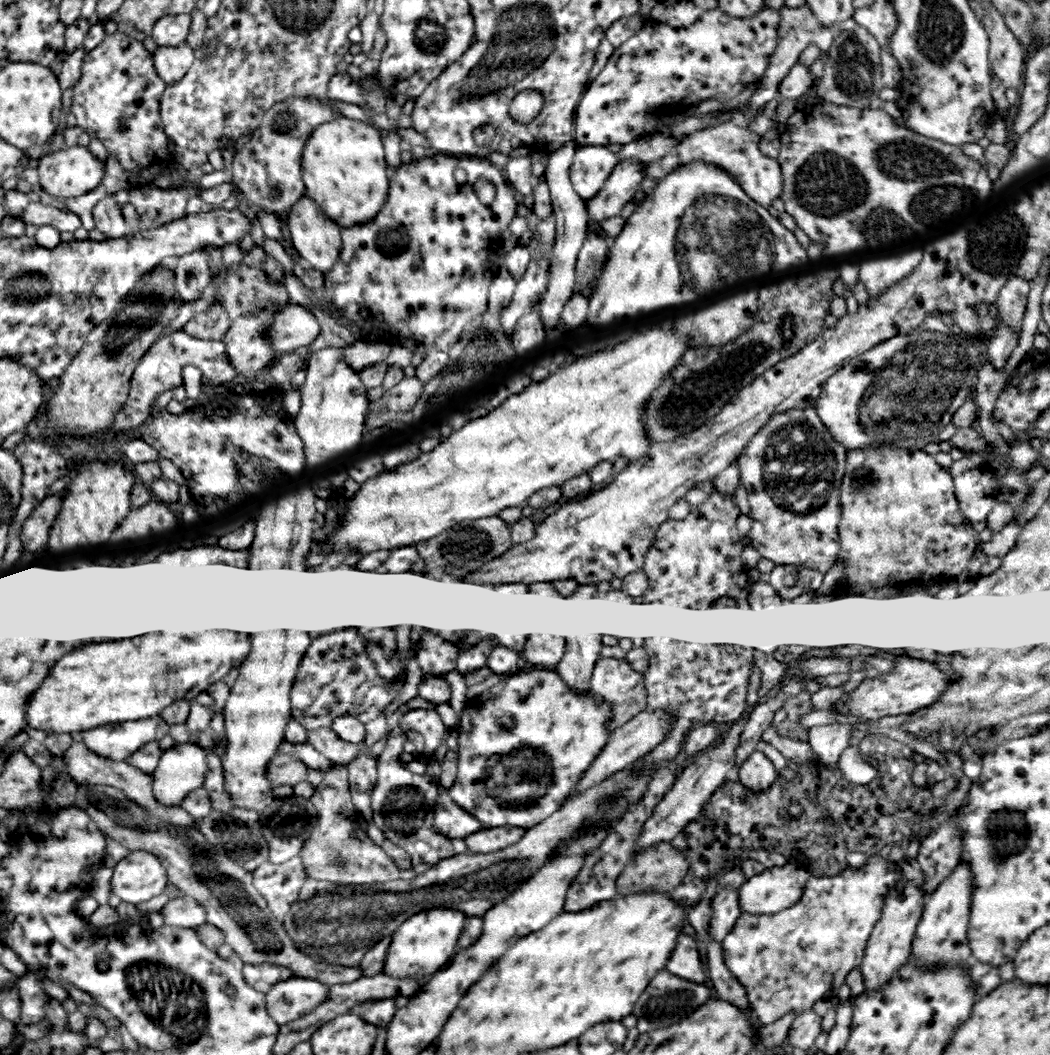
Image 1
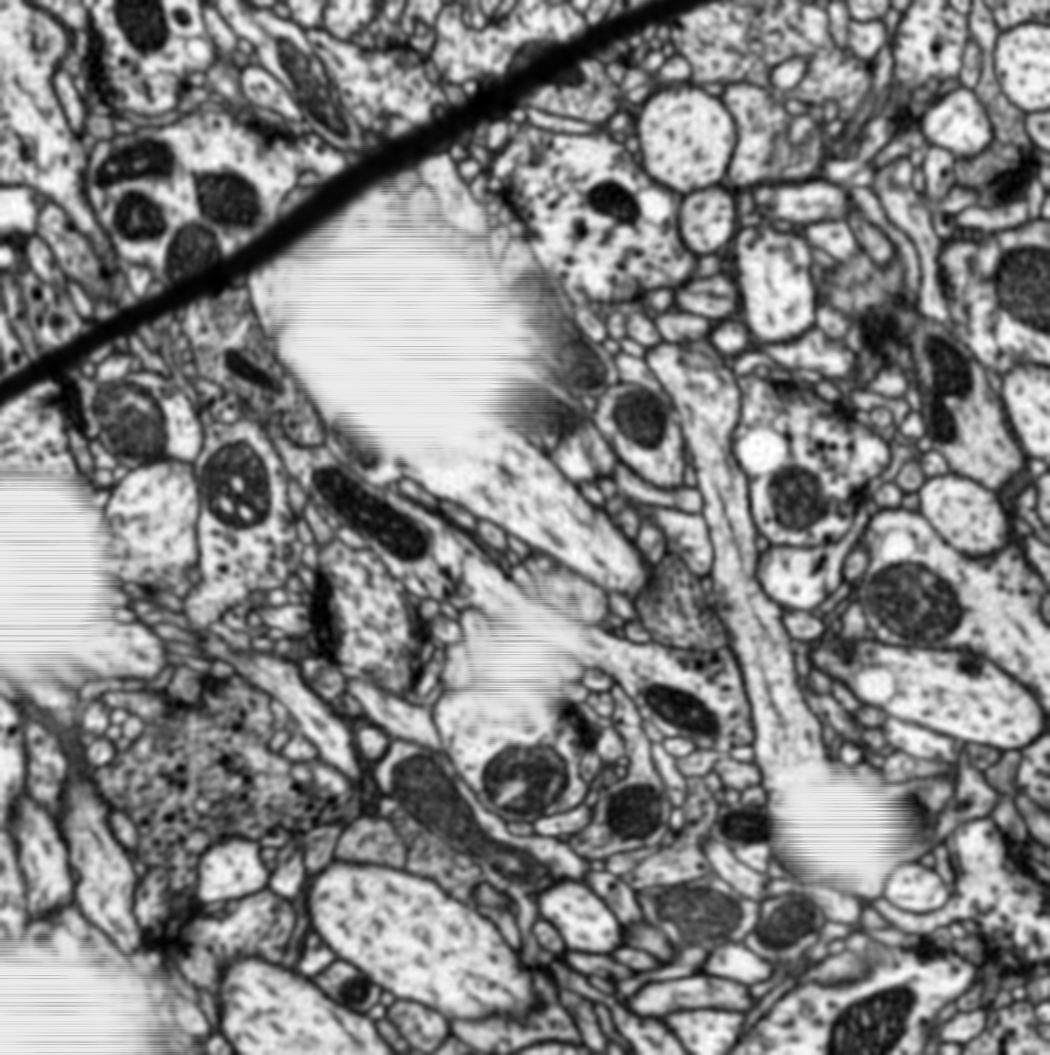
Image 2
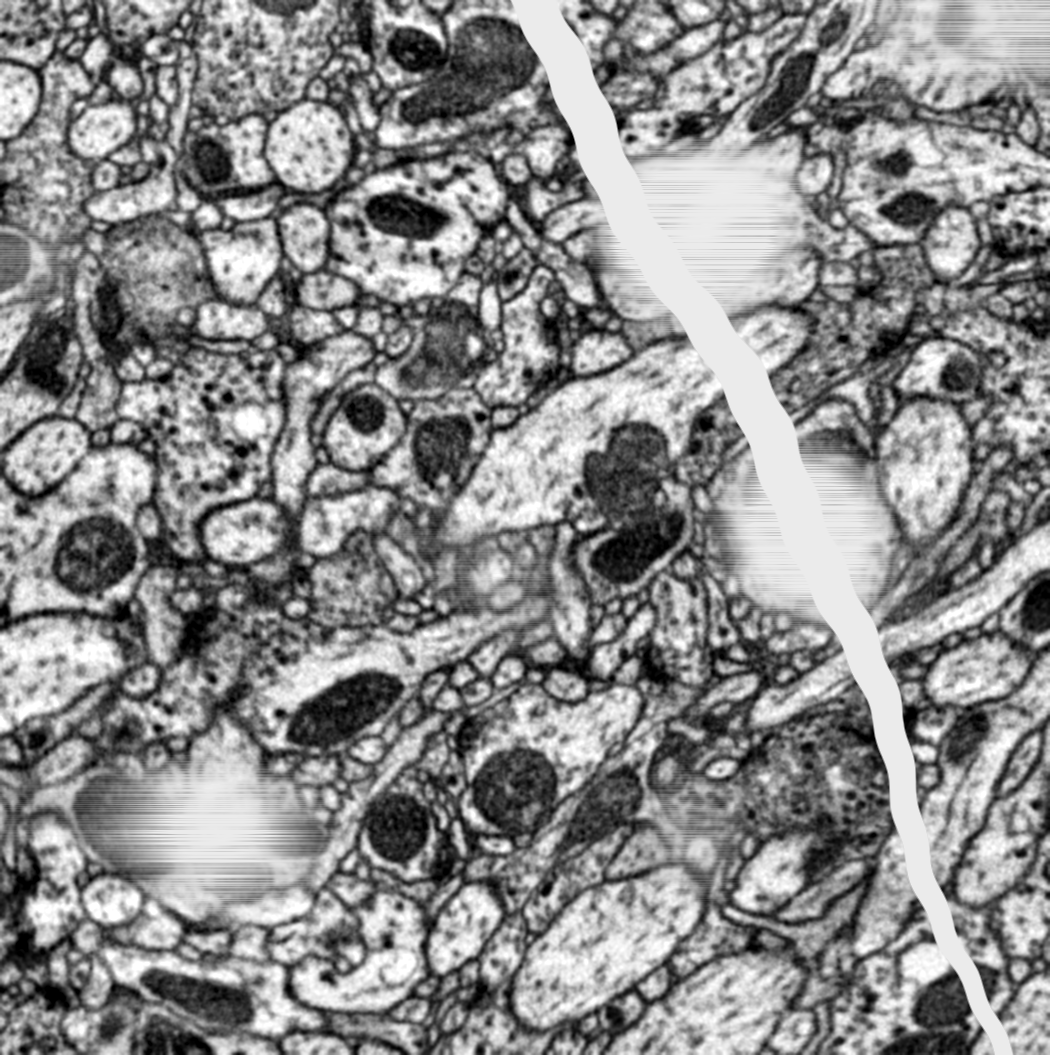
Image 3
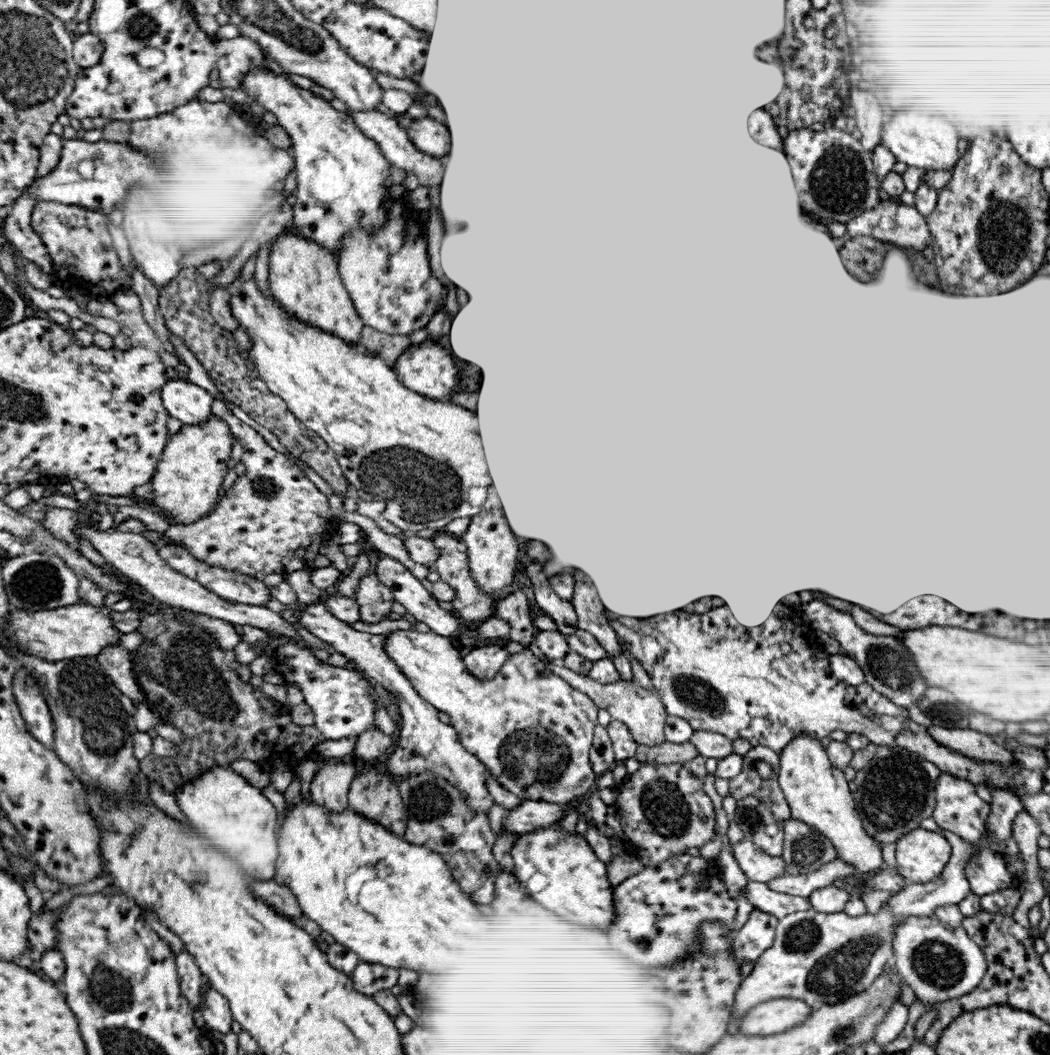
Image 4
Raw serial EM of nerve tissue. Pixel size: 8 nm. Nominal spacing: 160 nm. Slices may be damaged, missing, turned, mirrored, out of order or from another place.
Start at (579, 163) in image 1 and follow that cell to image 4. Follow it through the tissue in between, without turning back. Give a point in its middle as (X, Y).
(428, 136)

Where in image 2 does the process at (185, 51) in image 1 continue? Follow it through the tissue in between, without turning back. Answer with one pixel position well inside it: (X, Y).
(866, 37)

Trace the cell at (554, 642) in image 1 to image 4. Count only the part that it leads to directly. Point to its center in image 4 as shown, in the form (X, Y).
(483, 663)

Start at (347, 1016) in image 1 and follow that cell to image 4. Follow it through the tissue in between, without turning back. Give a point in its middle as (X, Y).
(768, 1018)

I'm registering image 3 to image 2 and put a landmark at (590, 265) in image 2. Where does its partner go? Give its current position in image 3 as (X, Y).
(404, 281)

